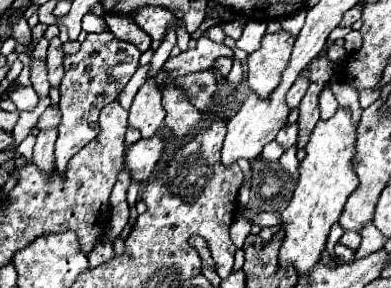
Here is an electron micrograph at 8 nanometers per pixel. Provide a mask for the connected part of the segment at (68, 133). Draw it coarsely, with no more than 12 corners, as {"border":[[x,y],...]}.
{"border":[[110,31],[66,55],[56,171],[98,135],[100,109],[138,69]]}

